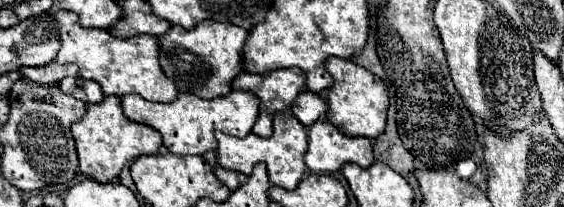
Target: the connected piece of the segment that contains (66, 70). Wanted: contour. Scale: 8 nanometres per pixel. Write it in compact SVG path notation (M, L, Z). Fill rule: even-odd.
M53 61L43 67L23 67L21 75L39 85L53 85L53 83L59 83L63 77L77 77L79 69L77 65L61 65Z

